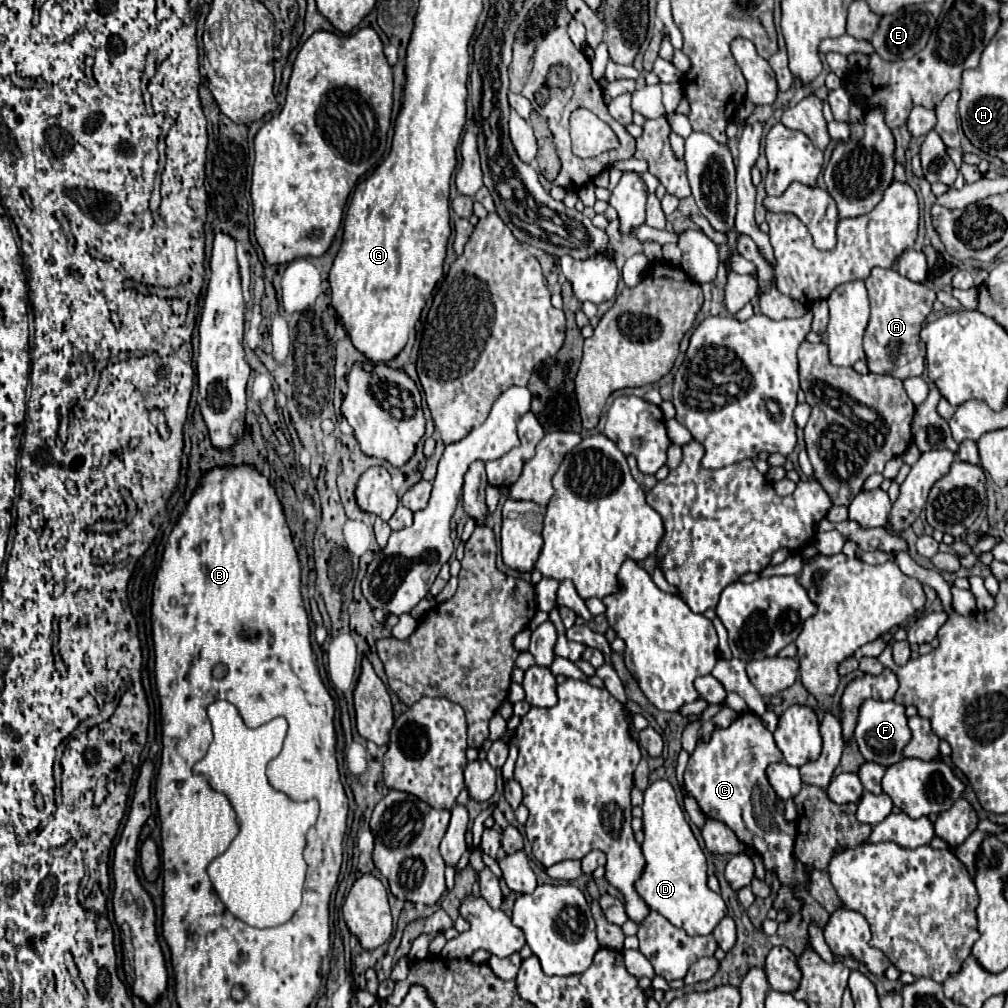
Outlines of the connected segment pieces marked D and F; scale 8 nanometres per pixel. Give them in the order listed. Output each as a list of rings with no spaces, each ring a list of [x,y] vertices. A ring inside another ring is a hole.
[[[656,780],[654,784],[650,784],[644,790],[644,844],[642,844],[642,852],[646,858],[646,868],[642,878],[636,882],[636,890],[638,894],[646,900],[646,904],[650,906],[650,910],[660,912],[664,918],[668,918],[674,926],[684,928],[684,932],[688,936],[708,936],[712,934],[712,930],[716,928],[716,924],[728,914],[728,906],[722,900],[720,894],[712,892],[706,884],[706,856],[702,852],[702,848],[698,846],[698,840],[694,838],[690,824],[686,822],[686,816],[676,800],[676,792],[672,788],[672,784],[668,780]]]
[[[866,700],[860,706],[860,716],[858,716],[858,726],[856,726],[854,738],[856,738],[856,744],[860,746],[862,756],[868,762],[876,762],[876,764],[888,768],[904,758],[902,750],[910,742],[910,728],[906,724],[908,718],[906,718],[904,710],[906,710],[906,706],[898,704],[894,700],[890,700],[890,702]]]

